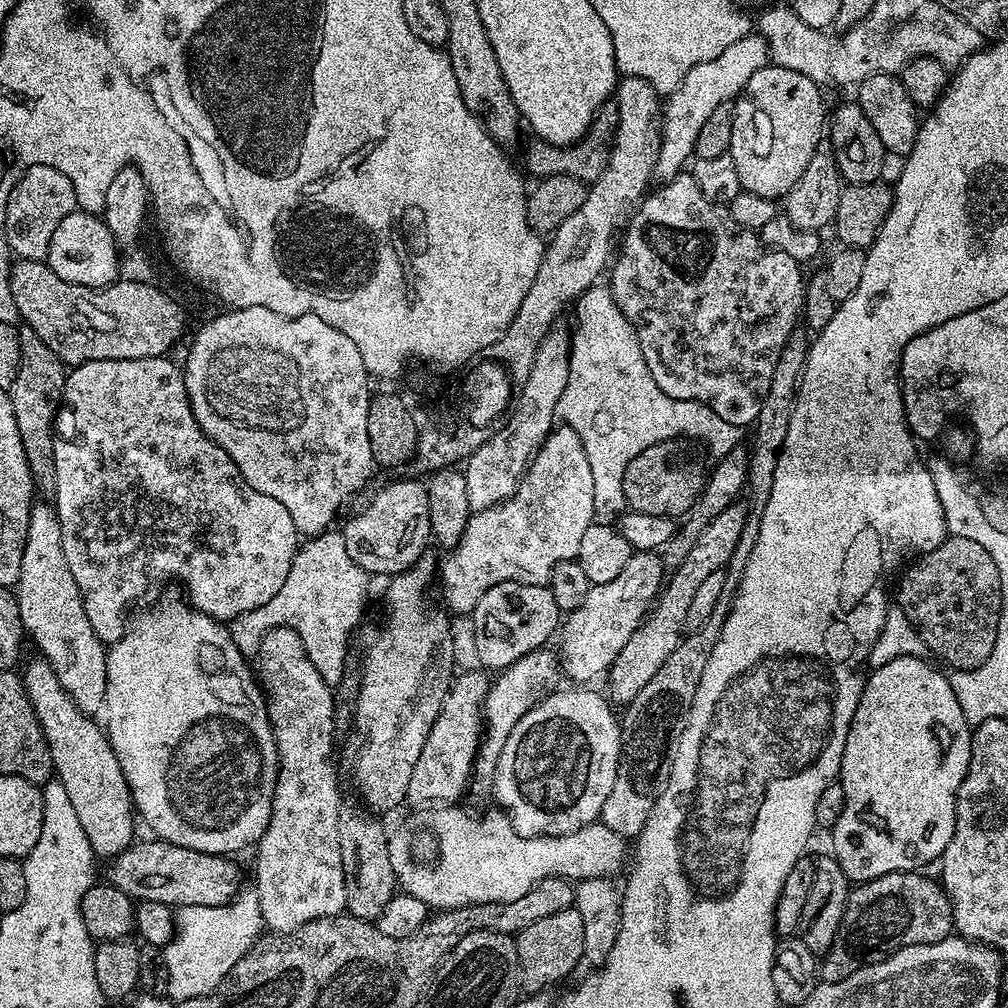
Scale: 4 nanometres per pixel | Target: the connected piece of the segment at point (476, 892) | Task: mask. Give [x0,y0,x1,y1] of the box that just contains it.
[388,806,626,910]

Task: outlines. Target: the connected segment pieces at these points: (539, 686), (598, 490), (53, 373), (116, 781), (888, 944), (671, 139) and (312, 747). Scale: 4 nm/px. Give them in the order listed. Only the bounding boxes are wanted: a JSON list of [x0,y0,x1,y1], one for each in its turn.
[[475,647,562,786],[556,282,742,518],[10,326,66,494],[22,659,134,858],[818,871,953,984],[654,34,770,181],[254,627,347,934]]

